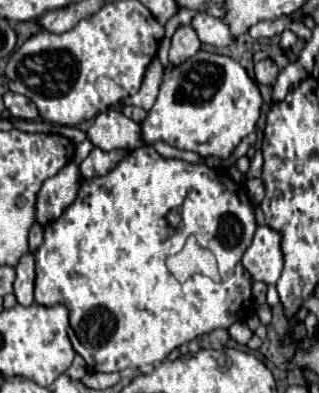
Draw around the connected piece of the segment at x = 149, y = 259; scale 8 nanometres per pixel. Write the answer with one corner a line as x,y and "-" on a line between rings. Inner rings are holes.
140,146
136,150
130,150
122,158
122,162
118,162
118,166
112,168
112,172
108,172
106,176
84,180
76,200
62,212
60,220
54,220
52,224
48,224
44,228
44,240
42,240
40,248
36,250
34,300
42,306
64,304
68,308
70,326
72,326
78,342
86,350
86,354
82,354
82,356
84,356
90,370
94,370
94,372
120,372
124,368
136,370
136,368
142,368
142,366
150,366
150,364
166,360
166,356
174,348
178,348
178,346
182,346
182,344
186,344
186,342
190,342
190,340
194,340
202,334
208,334
216,328
228,328
234,322
246,320
252,314
252,276
248,276
248,272
246,272
246,268
242,266
240,260
242,260
244,250
252,242
254,230
256,230
254,206
248,198
248,192
246,192
244,186
236,184
228,174
214,170
214,168
208,168
206,164
190,164
190,162
184,162
180,158
162,158
152,146

